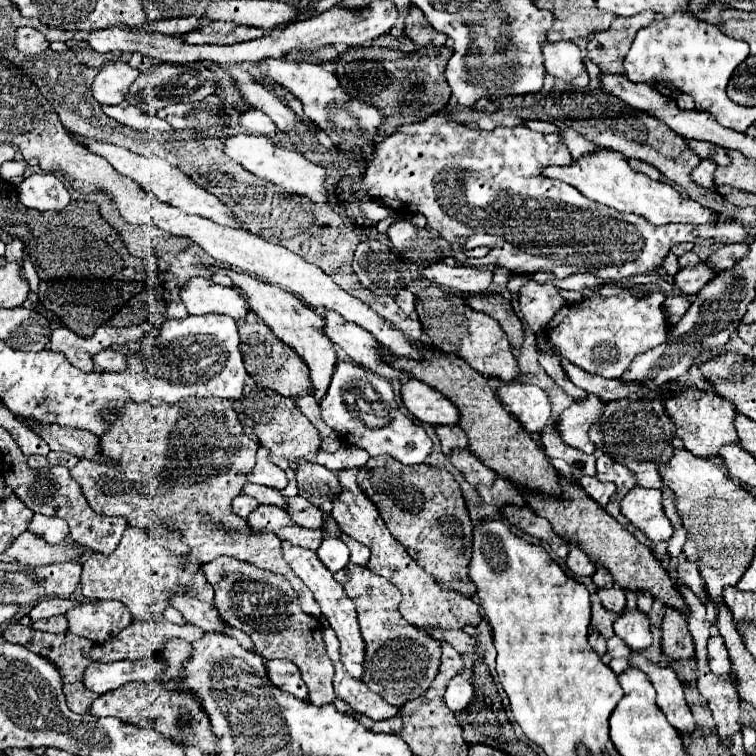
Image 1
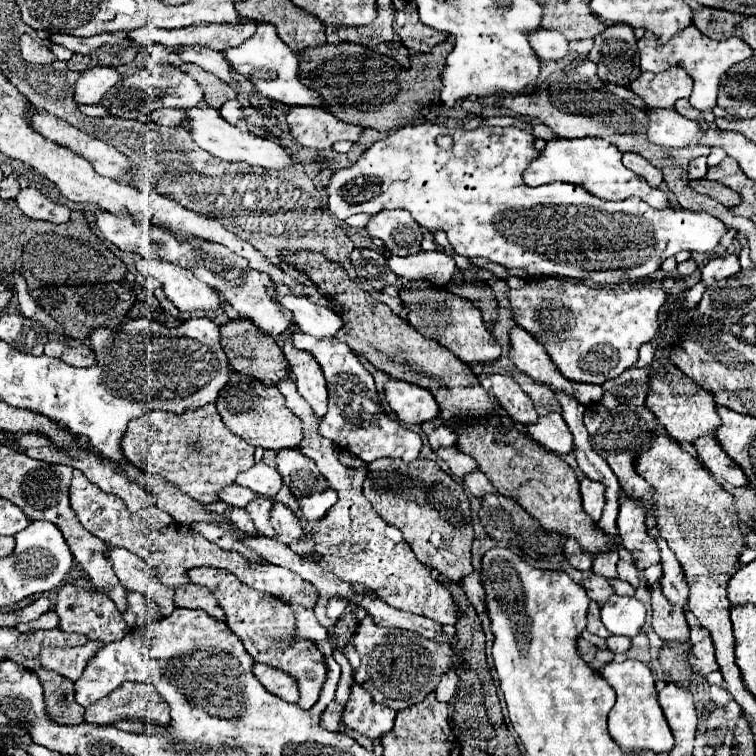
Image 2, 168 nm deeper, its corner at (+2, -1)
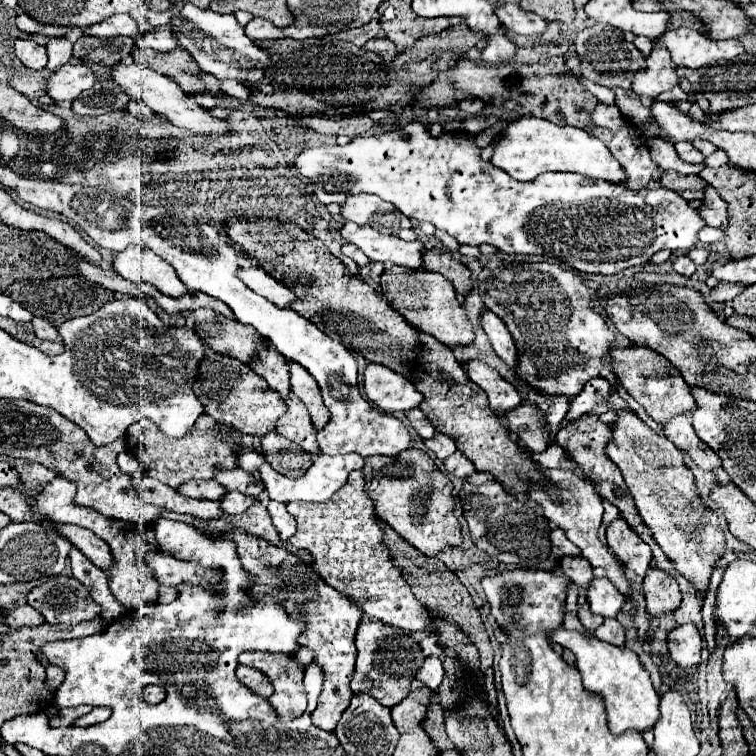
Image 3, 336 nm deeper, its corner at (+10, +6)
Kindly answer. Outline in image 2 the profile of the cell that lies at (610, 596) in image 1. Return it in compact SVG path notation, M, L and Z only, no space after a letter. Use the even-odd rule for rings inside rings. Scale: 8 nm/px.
M597 574L585 576L585 578L583 578L583 582L581 582L581 586L585 588L587 596L589 596L591 600L595 600L599 606L603 606L603 604L611 598L611 594L615 594L615 592L613 592L613 588L609 586L607 578L597 576Z

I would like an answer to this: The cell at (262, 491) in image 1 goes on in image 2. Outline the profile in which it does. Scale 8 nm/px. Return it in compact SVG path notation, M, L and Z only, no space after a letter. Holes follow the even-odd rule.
M231 484L231 486L225 486L221 492L217 492L219 500L229 504L229 506L237 506L237 508L243 508L247 506L251 500L257 498L255 492L251 492L249 488L241 488L237 484Z

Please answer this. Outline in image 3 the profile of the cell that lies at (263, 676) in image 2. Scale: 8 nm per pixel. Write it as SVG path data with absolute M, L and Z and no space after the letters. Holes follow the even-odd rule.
M239 665L239 669L237 669L237 679L239 679L243 685L251 687L255 693L261 693L261 697L267 697L267 699L269 699L269 697L273 695L273 685L271 685L271 681L265 677L265 673L261 673L261 671L253 669L253 667Z

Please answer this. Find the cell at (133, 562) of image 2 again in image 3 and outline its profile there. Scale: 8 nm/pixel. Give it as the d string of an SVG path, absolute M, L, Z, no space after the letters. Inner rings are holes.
M57 525L57 529L97 567L109 569L113 565L113 555L109 551L109 545L105 545L105 541L101 541L93 531L81 529L77 525Z

